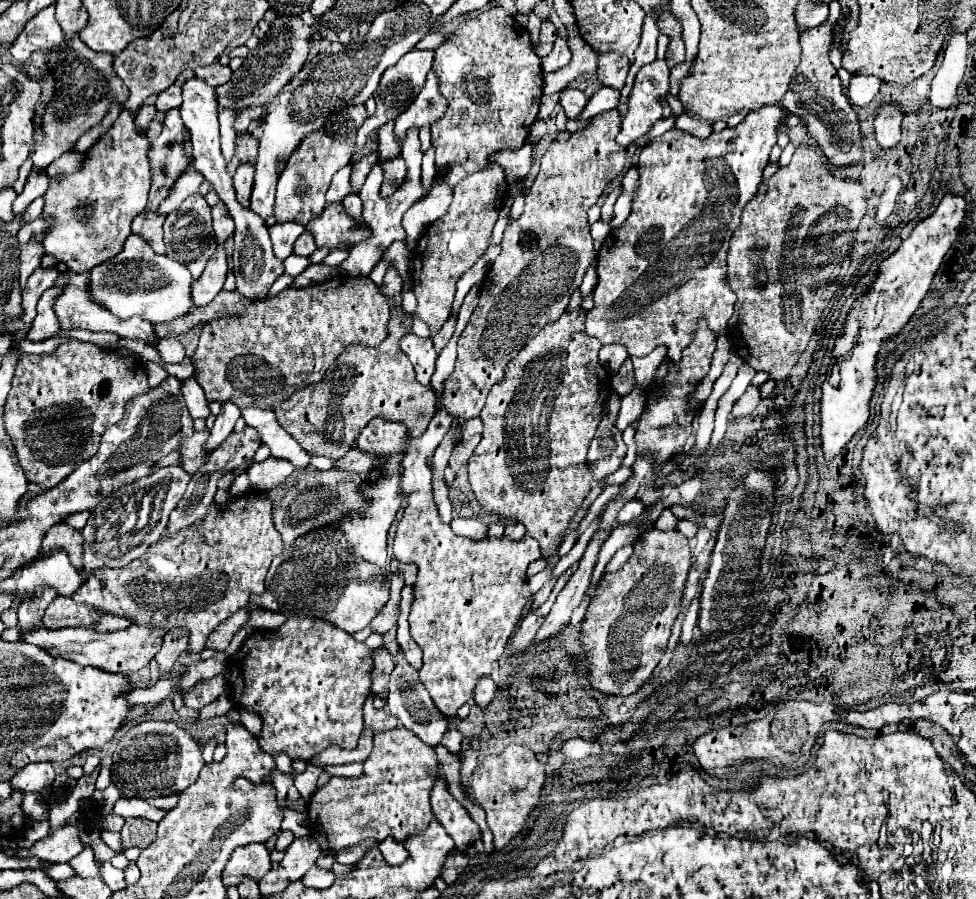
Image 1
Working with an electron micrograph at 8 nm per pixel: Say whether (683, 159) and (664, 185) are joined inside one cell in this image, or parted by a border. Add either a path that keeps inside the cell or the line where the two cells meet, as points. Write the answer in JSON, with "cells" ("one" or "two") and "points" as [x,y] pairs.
{"cells":"one","points":[[676,167]]}

